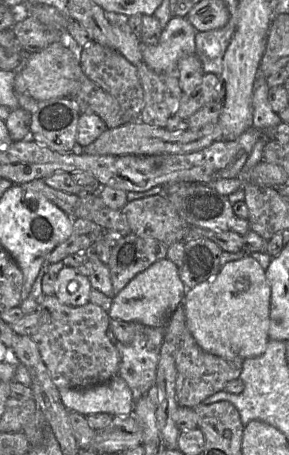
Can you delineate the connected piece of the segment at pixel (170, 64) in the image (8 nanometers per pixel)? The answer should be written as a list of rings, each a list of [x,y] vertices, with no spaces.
[[[172,17],[156,44],[142,44],[143,62],[157,72],[176,72],[182,58],[196,53],[196,33],[186,17]]]

